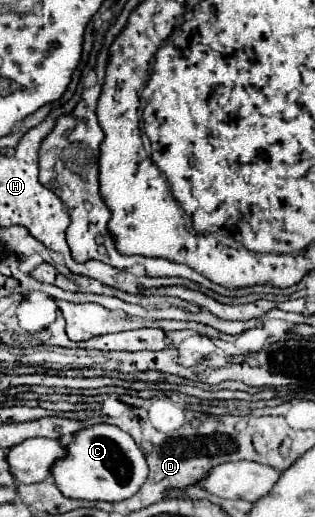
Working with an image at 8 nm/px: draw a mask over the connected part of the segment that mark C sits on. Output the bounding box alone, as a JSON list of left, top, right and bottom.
[53,425,149,501]

